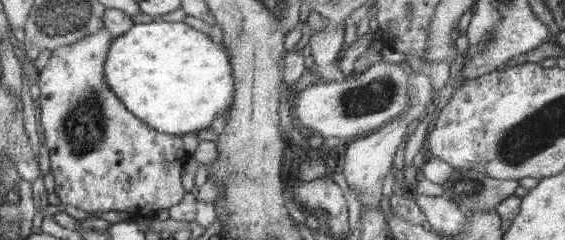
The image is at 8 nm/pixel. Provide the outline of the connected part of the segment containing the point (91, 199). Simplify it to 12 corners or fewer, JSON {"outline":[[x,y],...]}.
{"outline":[[114,36],[40,70],[61,204],[155,218],[184,194],[183,136],[105,81]]}

